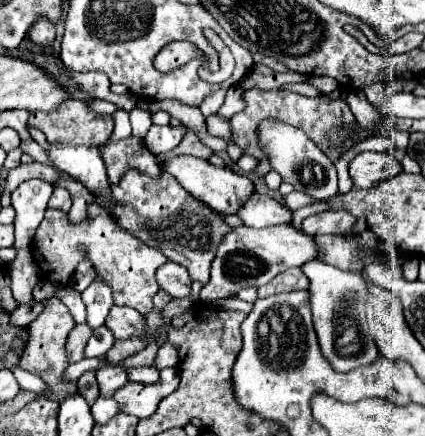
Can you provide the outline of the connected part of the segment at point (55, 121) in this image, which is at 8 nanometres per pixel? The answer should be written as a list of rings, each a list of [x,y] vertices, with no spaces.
[[[68,99],[68,101],[62,101],[58,109],[54,111],[34,111],[30,113],[30,125],[34,129],[40,129],[48,143],[52,145],[84,145],[84,143],[106,143],[112,135],[112,117],[110,115],[98,115],[94,111],[90,111],[86,107],[84,101],[74,101],[74,99]]]

